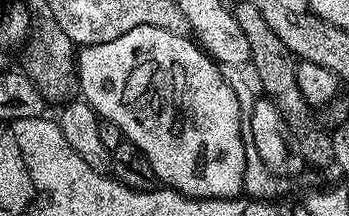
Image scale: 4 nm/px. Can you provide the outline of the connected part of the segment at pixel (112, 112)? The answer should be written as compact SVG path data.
M142 25L138 29L130 29L130 33L122 33L122 37L114 37L114 41L106 41L102 45L97 47L80 47L78 54L76 55L76 77L78 80L78 91L82 96L84 102L88 103L93 109L96 110L97 115L100 116L101 120L118 125L118 129L122 134L124 134L125 140L134 145L138 145L138 149L142 149L142 153L146 153L146 157L150 161L150 165L154 165L154 173L156 174L157 180L165 188L171 189L173 191L181 191L183 195L188 195L192 199L235 199L244 190L244 174L246 173L246 151L244 145L246 142L246 137L242 133L240 128L240 121L242 118L242 108L238 97L234 97L234 89L230 89L230 85L224 80L223 70L214 62L211 55L205 53L187 34L177 33L175 31L167 31L161 27L155 27L154 25Z

